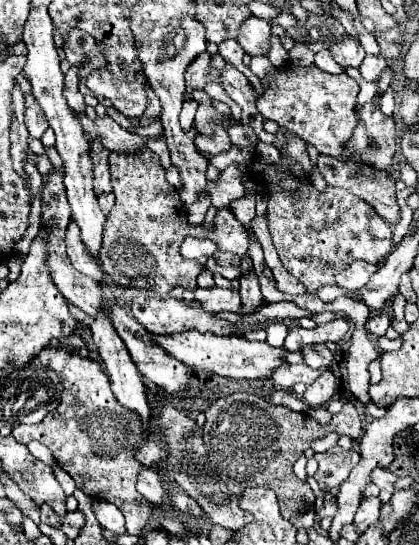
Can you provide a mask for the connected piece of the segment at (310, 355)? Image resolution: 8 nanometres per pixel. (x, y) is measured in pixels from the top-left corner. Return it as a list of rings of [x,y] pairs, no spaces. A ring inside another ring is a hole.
[[[311,345],[311,347],[303,347],[301,351],[305,365],[313,367],[313,369],[321,369],[321,367],[329,367],[333,363],[333,353],[325,347],[325,345]]]

